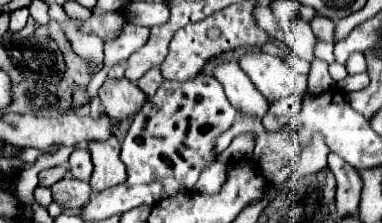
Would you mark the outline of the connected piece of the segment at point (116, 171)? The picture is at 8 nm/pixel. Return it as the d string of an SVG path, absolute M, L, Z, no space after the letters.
M117 135L109 137L109 141L91 141L87 147L93 157L93 177L89 181L93 191L103 191L125 181L125 165L119 159L121 147Z

